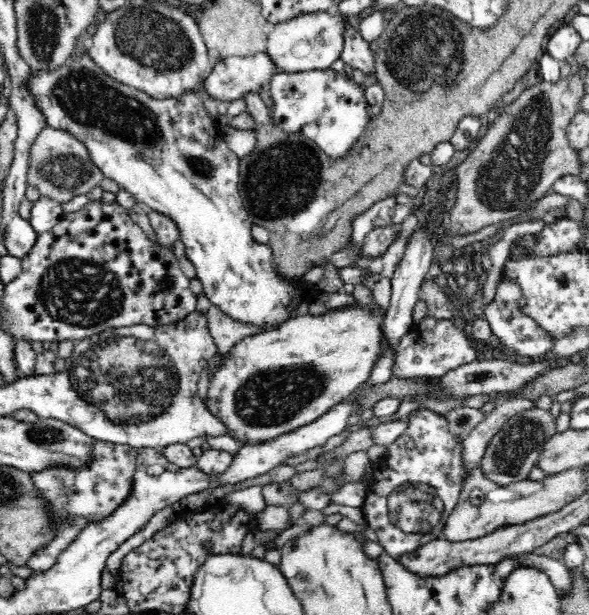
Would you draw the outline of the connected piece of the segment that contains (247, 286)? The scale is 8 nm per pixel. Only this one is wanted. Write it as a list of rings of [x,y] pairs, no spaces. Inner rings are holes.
[[[87,50],[51,69],[32,66],[23,79],[16,82],[16,89],[19,96],[23,96],[23,100],[31,103],[31,108],[43,117],[44,125],[67,132],[83,144],[102,175],[115,181],[131,196],[133,203],[175,222],[179,239],[185,246],[185,257],[195,266],[196,277],[213,304],[239,321],[275,324],[276,327],[289,318],[285,311],[297,285],[287,287],[272,275],[269,246],[259,245],[253,240],[250,212],[245,209],[238,190],[241,158],[231,151],[223,133],[213,126],[201,97],[195,91],[166,100],[153,99],[113,79]]]

